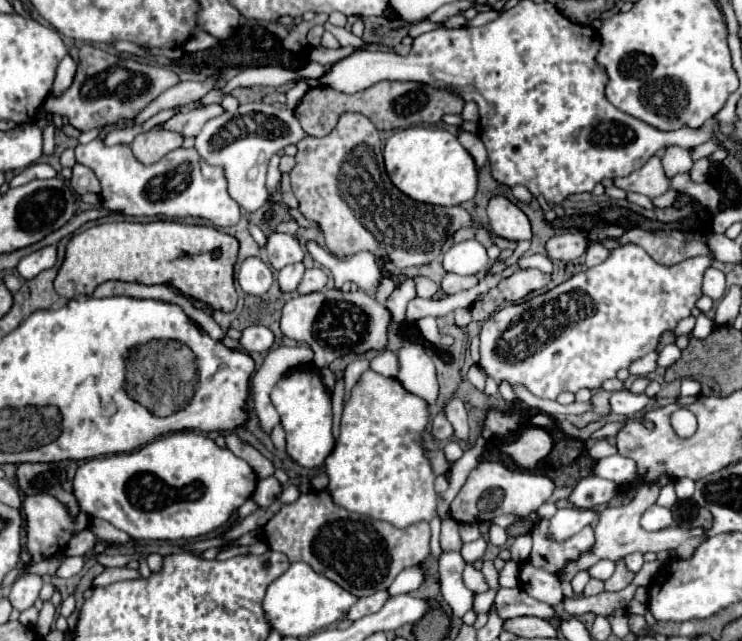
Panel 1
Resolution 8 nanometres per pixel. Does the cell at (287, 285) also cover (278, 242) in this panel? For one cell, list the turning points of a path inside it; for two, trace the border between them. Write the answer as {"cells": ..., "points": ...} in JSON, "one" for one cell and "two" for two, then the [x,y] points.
{"cells":"two","points":[[278,272],[281,269],[283,269],[283,267],[286,267],[291,263],[305,261]]}

